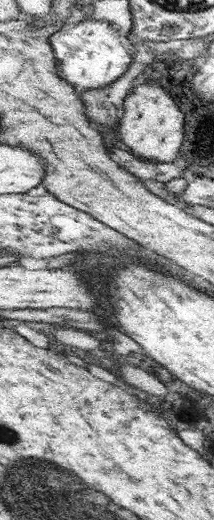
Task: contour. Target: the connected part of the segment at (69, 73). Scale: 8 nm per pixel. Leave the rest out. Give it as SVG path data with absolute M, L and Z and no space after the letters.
M89 19L77 26L65 27L52 36L52 44L56 49L60 65L60 73L74 86L91 89L107 89L115 81L119 81L131 69L134 57L125 49L119 39L119 31L113 29L110 20Z

